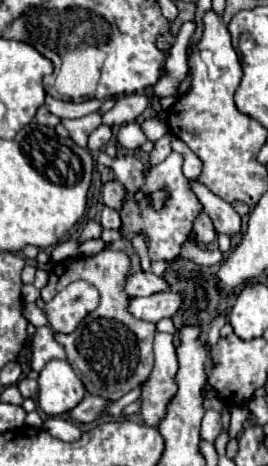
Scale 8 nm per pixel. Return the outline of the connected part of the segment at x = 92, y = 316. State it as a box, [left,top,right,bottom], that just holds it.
[41,249,155,401]

